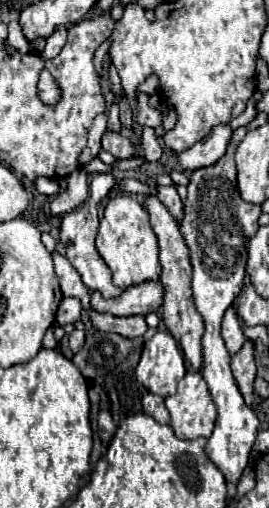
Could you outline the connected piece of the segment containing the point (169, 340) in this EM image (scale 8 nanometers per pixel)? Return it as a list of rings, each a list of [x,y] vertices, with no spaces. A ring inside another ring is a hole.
[[[158,331],[142,349],[136,367],[136,379],[150,393],[168,397],[176,393],[178,381],[184,377],[184,353],[170,333]]]

